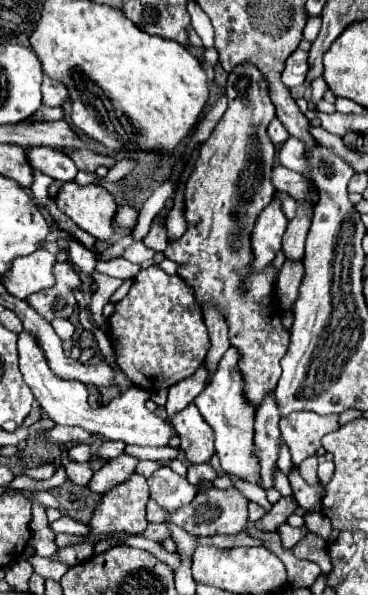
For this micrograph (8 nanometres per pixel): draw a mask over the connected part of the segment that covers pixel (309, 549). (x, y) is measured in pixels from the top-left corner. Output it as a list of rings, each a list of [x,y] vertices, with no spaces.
[[[308,533],[302,541],[296,543],[296,547],[292,549],[294,555],[298,559],[306,559],[306,561],[314,561],[320,565],[322,573],[330,573],[332,571],[332,563],[330,557],[326,555],[326,541],[320,539],[314,533]]]

